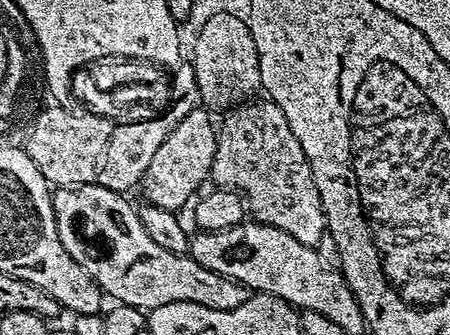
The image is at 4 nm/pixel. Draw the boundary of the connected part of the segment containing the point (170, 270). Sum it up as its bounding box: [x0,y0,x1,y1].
[52,184,246,311]

